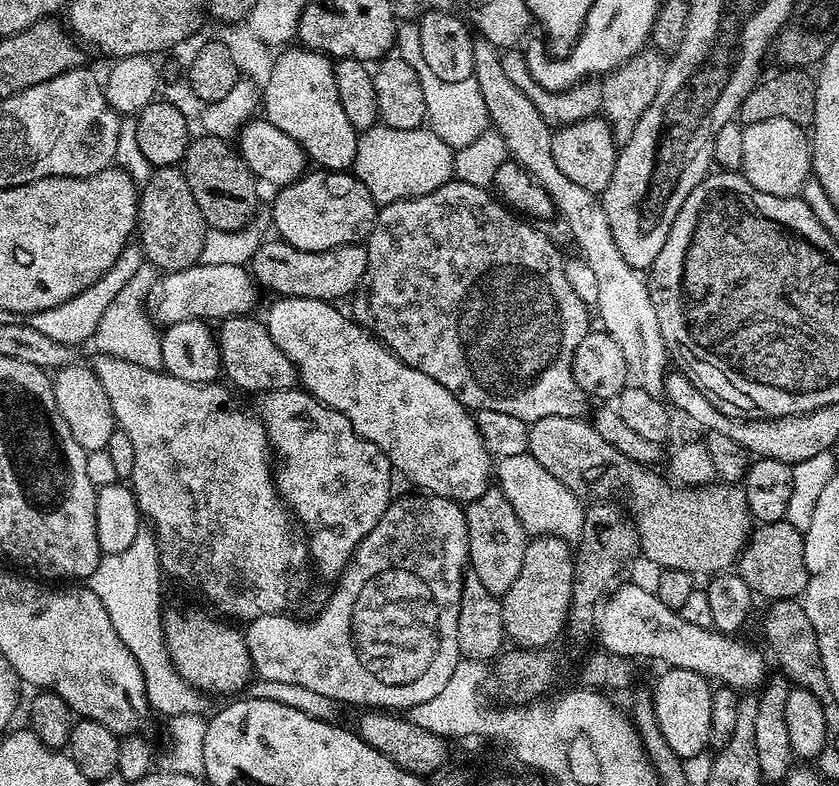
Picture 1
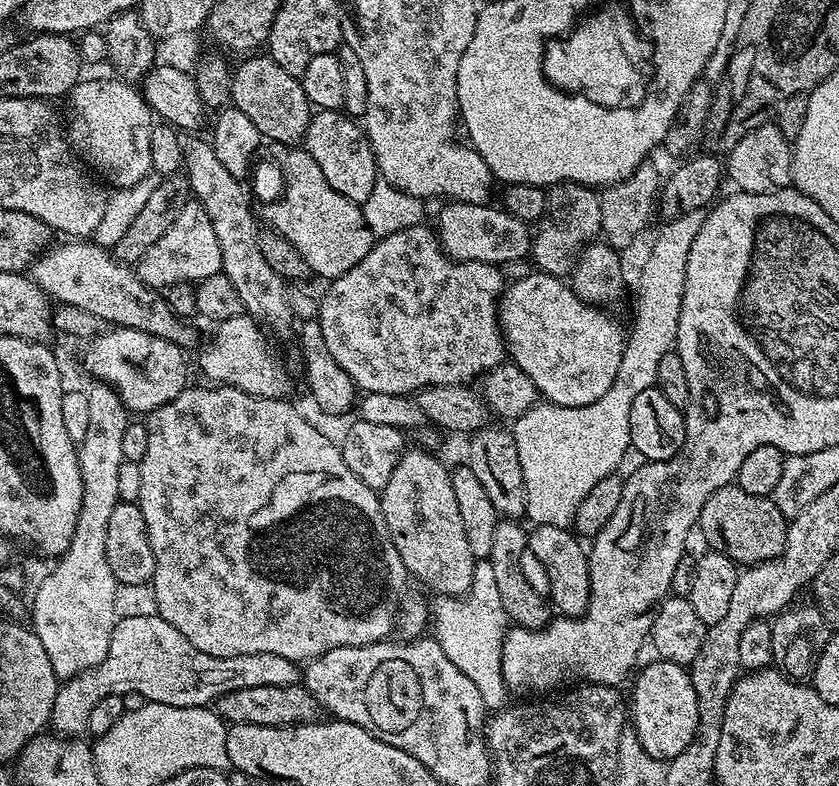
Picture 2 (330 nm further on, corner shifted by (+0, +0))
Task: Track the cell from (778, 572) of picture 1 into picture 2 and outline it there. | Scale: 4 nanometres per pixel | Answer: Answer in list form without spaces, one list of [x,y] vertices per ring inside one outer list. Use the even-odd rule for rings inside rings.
[[[735,482],[722,486],[706,498],[698,521],[698,532],[704,535],[709,549],[726,554],[737,565],[751,566],[767,560],[779,560],[786,546],[788,520],[767,496],[746,494]]]

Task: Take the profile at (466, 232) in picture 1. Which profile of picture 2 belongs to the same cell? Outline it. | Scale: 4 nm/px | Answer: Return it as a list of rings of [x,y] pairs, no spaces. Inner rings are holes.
[[[427,223],[418,226],[410,226],[406,230],[398,230],[398,234],[379,237],[373,243],[370,254],[358,262],[346,274],[335,277],[332,284],[324,292],[324,297],[320,300],[320,313],[318,319],[322,328],[322,335],[326,338],[326,349],[330,350],[330,355],[335,362],[338,362],[341,369],[353,380],[357,389],[367,392],[381,392],[382,394],[392,394],[408,396],[420,391],[426,386],[450,386],[451,384],[471,385],[471,380],[479,381],[485,372],[494,366],[505,363],[506,349],[504,346],[504,334],[500,330],[500,313],[498,305],[501,295],[506,287],[506,279],[499,267],[495,264],[487,264],[478,261],[458,261],[443,251],[437,233],[433,231]]]

